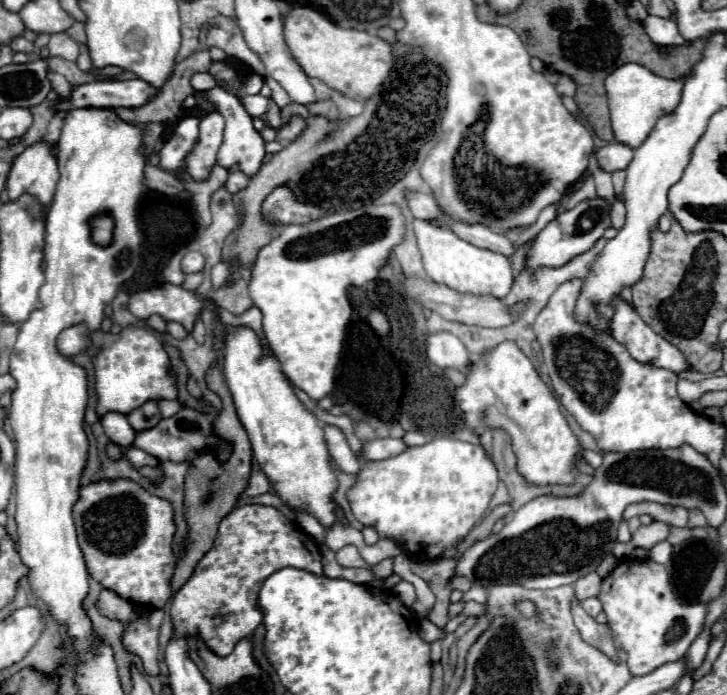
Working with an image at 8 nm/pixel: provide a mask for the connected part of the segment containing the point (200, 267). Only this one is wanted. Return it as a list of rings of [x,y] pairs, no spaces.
[[[188,251],[182,259],[184,273],[200,273],[200,271],[204,271],[204,265],[206,265],[204,255],[198,251]]]

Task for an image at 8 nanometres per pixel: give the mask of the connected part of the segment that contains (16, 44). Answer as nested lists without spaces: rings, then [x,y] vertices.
[[[24,37],[14,39],[14,41],[10,43],[10,47],[12,47],[12,51],[22,51],[22,53],[26,53],[28,57],[34,57],[34,43],[30,43],[30,41],[24,39]]]

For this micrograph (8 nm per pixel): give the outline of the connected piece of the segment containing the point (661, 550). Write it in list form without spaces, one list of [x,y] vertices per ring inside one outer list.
[[[662,541],[662,543],[654,545],[652,551],[650,551],[650,559],[656,561],[656,563],[664,563],[664,561],[668,561],[670,555],[672,555],[672,545],[670,545],[668,541]]]

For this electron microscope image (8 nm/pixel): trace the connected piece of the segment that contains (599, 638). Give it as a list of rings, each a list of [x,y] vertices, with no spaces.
[[[572,599],[572,615],[574,615],[574,623],[580,629],[584,641],[588,641],[590,645],[596,645],[600,651],[608,653],[608,657],[616,659],[616,647],[614,647],[608,625],[600,625],[590,615],[586,615],[578,599]]]

